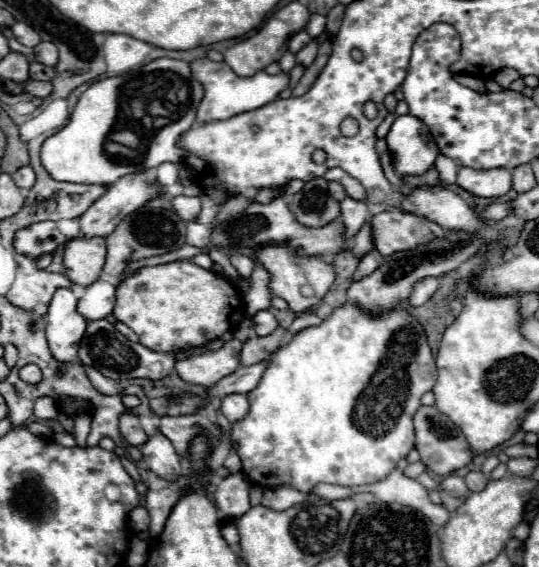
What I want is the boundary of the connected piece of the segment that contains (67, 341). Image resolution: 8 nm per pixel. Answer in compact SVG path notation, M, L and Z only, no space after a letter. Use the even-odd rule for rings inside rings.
M57 289L47 311L47 341L51 355L69 363L77 359L77 347L81 343L81 335L85 333L85 319L77 313L77 299L71 289Z

